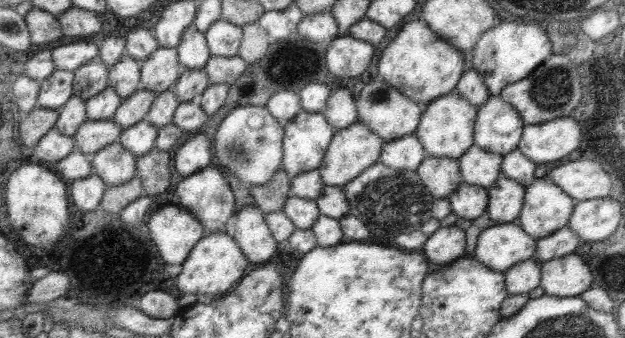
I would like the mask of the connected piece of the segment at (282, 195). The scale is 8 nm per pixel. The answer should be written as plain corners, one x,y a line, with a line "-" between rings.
277,169
271,180
259,186
250,188
250,194
255,199
255,206
265,214
282,210
291,197
291,177
285,169

